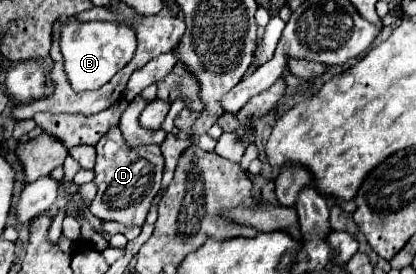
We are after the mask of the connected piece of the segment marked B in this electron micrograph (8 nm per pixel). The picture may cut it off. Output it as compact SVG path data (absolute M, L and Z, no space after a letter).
M70 17L62 27L60 49L72 89L90 91L106 85L132 59L136 51L136 35L132 29L116 21L78 21L76 17Z

